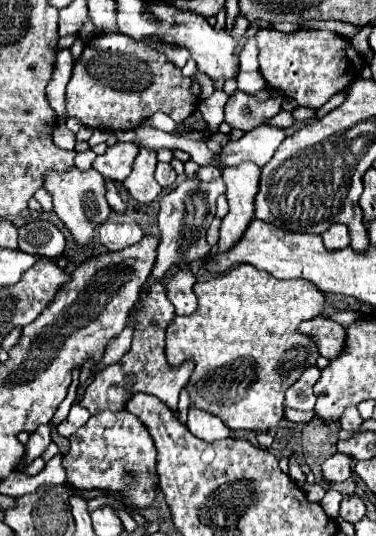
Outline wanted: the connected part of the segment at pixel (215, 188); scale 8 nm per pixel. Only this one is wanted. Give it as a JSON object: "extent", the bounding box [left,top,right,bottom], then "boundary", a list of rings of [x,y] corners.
{"extent":[142,179,224,289],"boundary":[[[214,179],[210,183],[202,181],[186,181],[178,185],[170,193],[160,199],[160,213],[158,213],[158,229],[160,229],[160,247],[156,265],[148,277],[148,283],[142,289],[150,289],[148,285],[164,281],[172,267],[182,263],[192,263],[210,255],[210,245],[206,243],[206,229],[210,227],[214,213],[216,213],[216,197],[224,193],[224,181]]]}

